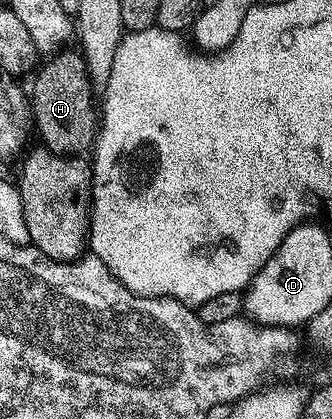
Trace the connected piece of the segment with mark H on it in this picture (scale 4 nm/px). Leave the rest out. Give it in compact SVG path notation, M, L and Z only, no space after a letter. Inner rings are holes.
M60 50L35 76L31 88L29 84L29 103L34 131L39 132L42 145L62 156L82 157L95 146L101 119L97 107L97 88L87 72L86 58L82 51ZM96 96L96 104L95 104ZM87 152L87 153L83 153Z

